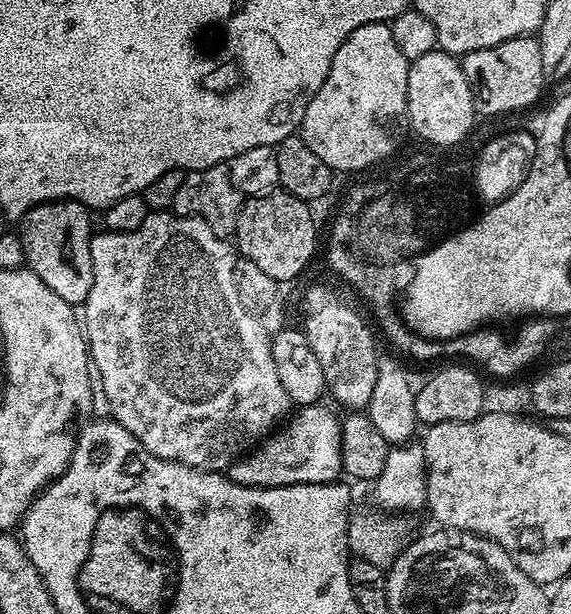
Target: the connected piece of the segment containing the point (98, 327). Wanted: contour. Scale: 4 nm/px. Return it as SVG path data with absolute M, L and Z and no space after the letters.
M170 210L151 211L145 217L145 221L141 225L141 229L130 231L129 233L110 233L92 234L91 237L91 256L93 257L93 285L89 289L89 297L87 302L81 307L81 323L85 328L85 338L87 340L87 349L89 358L93 364L94 374L101 380L105 387L105 396L108 397L109 409L111 410L110 418L116 419L119 425L125 429L129 429L130 435L135 438L136 444L142 450L153 453L157 459L168 459L171 463L184 463L186 467L194 467L203 473L223 473L227 468L235 462L236 459L246 456L260 441L268 438L271 426L286 413L289 408L289 400L285 393L285 388L281 386L281 377L277 377L277 365L273 361L273 349L271 348L272 336L267 335L267 331L263 328L264 320L260 316L249 313L241 305L241 300L237 298L237 285L235 284L235 260L236 252L233 250L232 244L228 242L224 236L213 233L213 229L209 229L209 225L204 219L195 219L192 215L177 215Z

